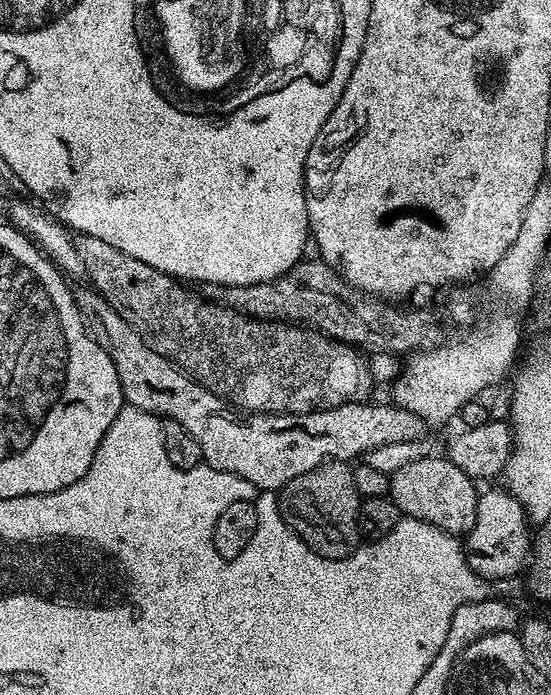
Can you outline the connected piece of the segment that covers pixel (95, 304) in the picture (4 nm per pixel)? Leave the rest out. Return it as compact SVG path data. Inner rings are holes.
M76 288L76 309L83 318L87 331L110 354L110 362L114 362L114 370L118 370L118 382L122 386L125 401L138 410L153 412L164 420L178 422L178 426L186 426L190 430L194 442L202 446L203 463L214 470L226 470L226 474L238 474L238 478L246 478L257 490L279 490L285 488L298 474L306 474L320 464L329 462L352 462L363 457L370 450L381 448L403 440L419 441L419 436L426 431L423 420L405 408L397 408L391 402L372 404L343 404L337 408L327 408L321 412L305 412L303 414L252 414L245 418L237 409L229 406L220 397L215 396L208 388L203 388L188 373L162 358L139 334L132 329L130 322L122 318L99 292L88 288Z

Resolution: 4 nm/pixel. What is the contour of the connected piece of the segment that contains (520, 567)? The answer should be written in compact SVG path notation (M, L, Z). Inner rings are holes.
M503 487L489 492L481 491L476 497L474 526L463 537L464 557L476 576L498 580L519 576L525 571L530 559L533 533L524 507Z

